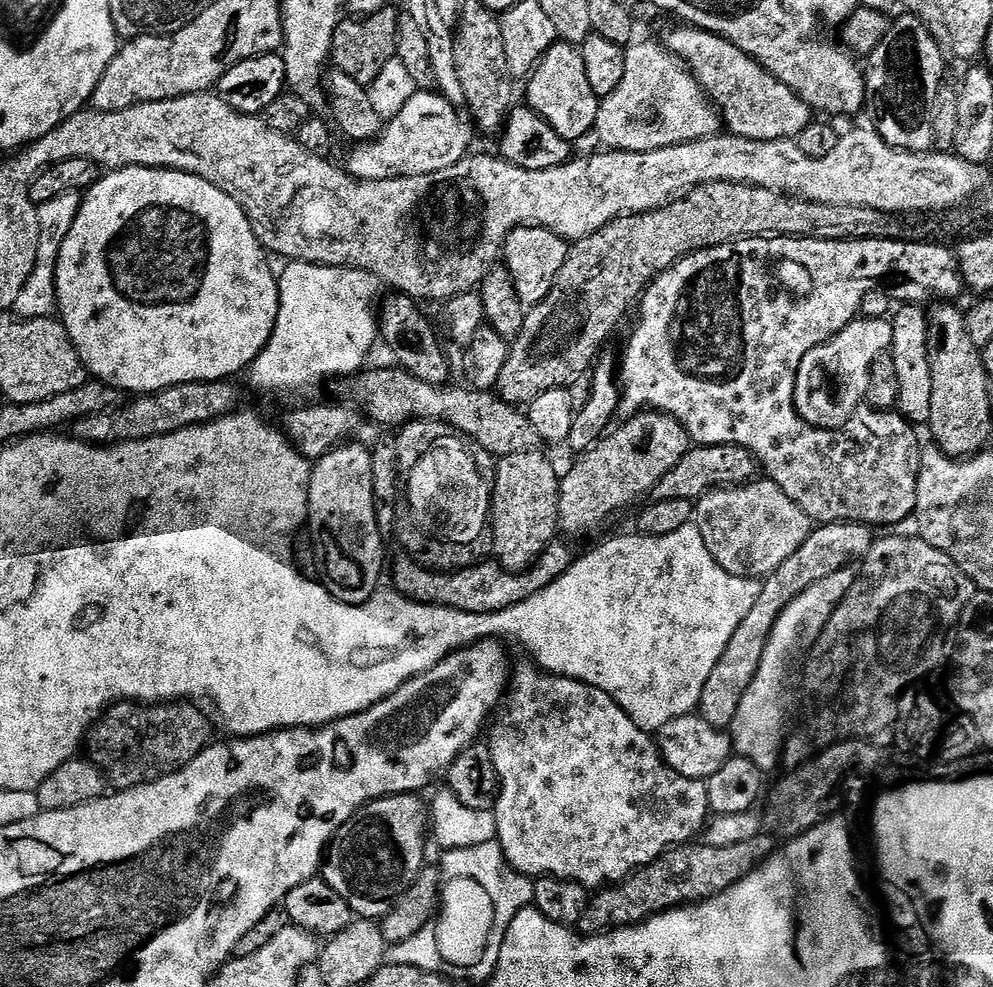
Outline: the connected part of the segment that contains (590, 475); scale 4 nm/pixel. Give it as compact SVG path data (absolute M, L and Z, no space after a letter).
M641 410L634 416L627 417L625 424L611 434L600 438L596 443L579 457L580 460L568 473L563 473L560 480L559 527L572 536L584 536L587 532L596 532L615 512L628 508L639 496L644 496L655 489L656 483L663 476L670 474L678 462L689 450L690 437L683 423L669 416L667 412Z

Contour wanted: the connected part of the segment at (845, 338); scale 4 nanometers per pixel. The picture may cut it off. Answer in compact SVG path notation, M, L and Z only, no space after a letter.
M857 318L822 346L814 346L798 368L796 408L815 428L841 428L865 403L875 360L892 346L892 320Z

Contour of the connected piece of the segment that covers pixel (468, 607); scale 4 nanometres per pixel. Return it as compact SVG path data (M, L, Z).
M559 542L549 544L528 571L518 573L508 572L499 562L481 562L458 572L437 572L424 567L407 554L401 556L401 560L392 568L395 591L407 596L409 600L417 600L420 604L438 604L463 612L502 612L550 586L550 582L557 580L572 565L574 559L574 553Z

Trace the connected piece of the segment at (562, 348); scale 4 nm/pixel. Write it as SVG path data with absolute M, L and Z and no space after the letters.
M710 182L709 184L699 184L697 188L691 188L689 192L683 193L679 198L673 199L662 208L655 208L653 212L633 212L627 216L620 216L617 220L611 220L606 226L602 226L596 233L590 233L588 236L588 244L581 244L575 241L569 247L568 257L562 266L564 276L559 276L560 284L554 282L554 286L550 290L550 294L546 294L546 298L540 304L531 305L527 309L525 325L517 334L515 340L511 341L508 357L505 364L501 368L501 376L498 378L495 391L501 400L513 406L528 406L532 401L538 398L551 388L563 388L568 384L567 380L576 380L584 371L593 367L594 361L601 355L600 347L607 342L612 336L612 331L620 324L620 319L628 312L628 307L633 307L634 302L639 301L644 295L645 288L660 275L666 271L671 264L677 264L684 256L690 255L692 252L701 252L704 248L716 248L720 244L730 244L745 238L754 236L805 236L811 240L870 240L873 238L896 238L901 235L899 219L893 218L891 215L879 212L874 208L866 206L846 206L845 204L831 204L830 202L814 202L813 200L803 200L800 196L790 196L786 192L775 192L769 188L763 188L757 184L735 184L734 182Z

